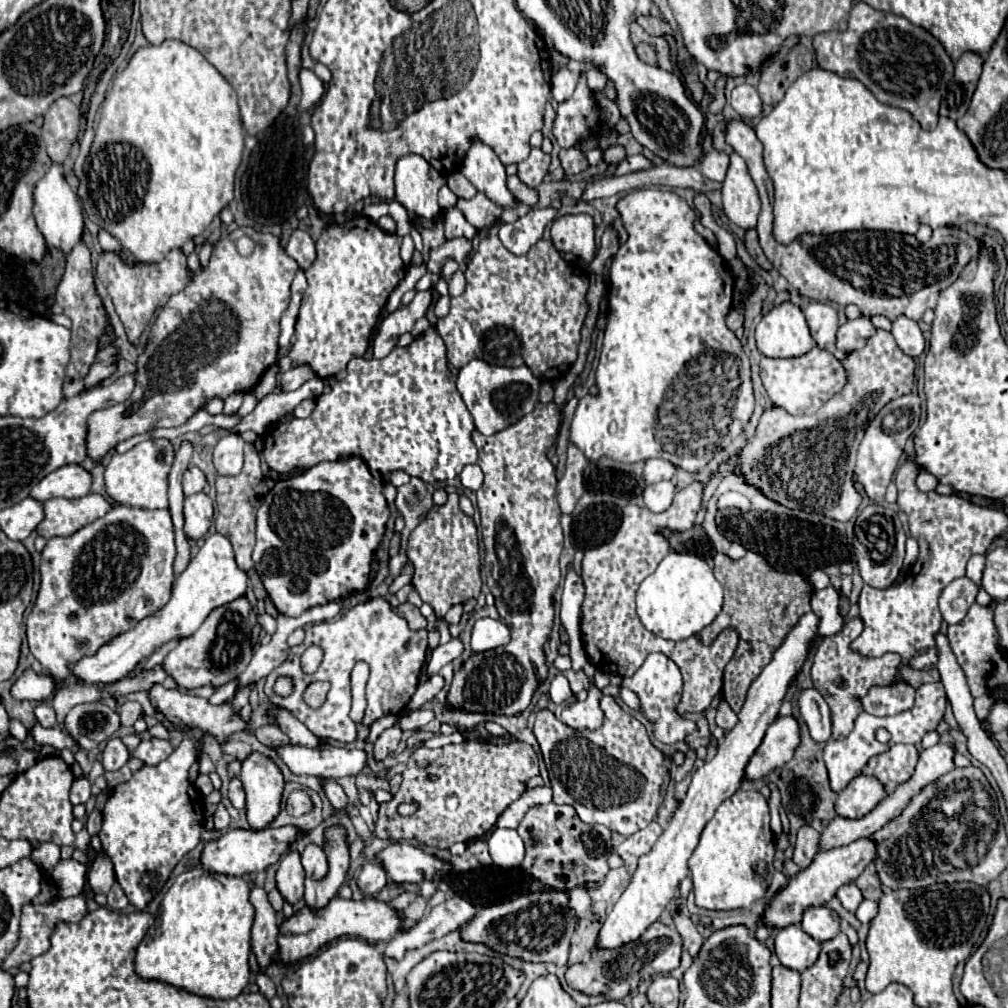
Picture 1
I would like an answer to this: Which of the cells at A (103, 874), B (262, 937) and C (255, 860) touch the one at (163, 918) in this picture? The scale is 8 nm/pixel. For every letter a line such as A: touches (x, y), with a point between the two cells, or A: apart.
A: apart
B: touches (253, 916)
C: touches (218, 873)

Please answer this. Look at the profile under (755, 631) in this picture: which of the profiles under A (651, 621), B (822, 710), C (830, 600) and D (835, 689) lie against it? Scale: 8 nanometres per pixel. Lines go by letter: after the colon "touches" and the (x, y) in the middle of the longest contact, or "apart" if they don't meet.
A: touches (722, 599)
B: apart
C: touches (810, 600)
D: apart

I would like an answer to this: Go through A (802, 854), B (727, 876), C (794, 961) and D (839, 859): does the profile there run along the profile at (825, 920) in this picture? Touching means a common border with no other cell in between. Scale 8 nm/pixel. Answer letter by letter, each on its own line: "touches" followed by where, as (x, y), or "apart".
A: apart
B: apart
C: touches (809, 935)
D: touches (808, 908)

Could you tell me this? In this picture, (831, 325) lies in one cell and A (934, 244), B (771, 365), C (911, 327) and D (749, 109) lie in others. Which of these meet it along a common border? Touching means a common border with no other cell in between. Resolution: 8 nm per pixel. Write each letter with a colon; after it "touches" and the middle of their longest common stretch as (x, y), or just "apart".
A: touches (824, 301)
B: touches (825, 350)
C: apart
D: apart

